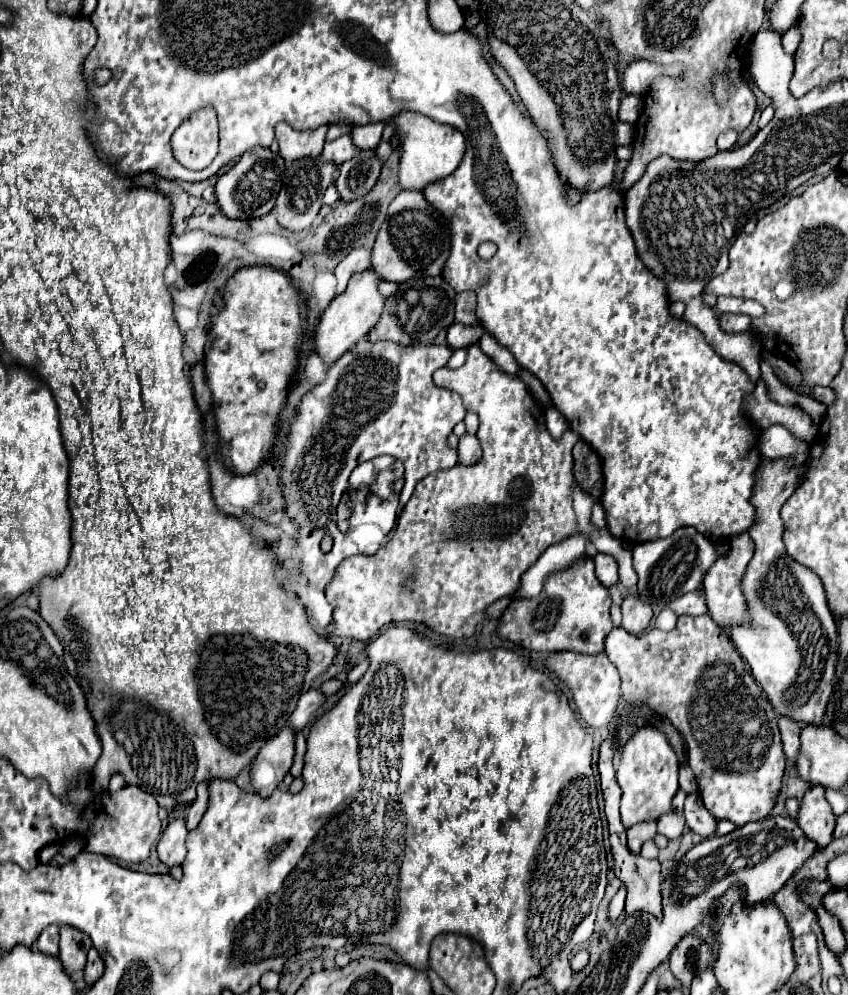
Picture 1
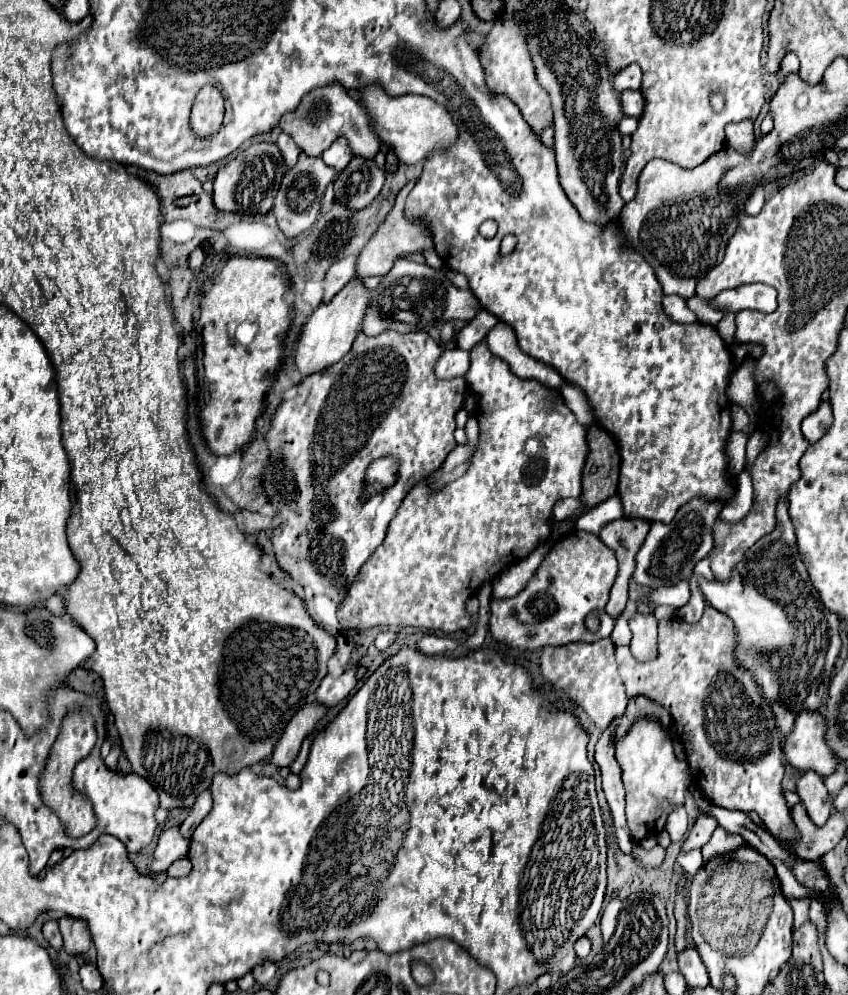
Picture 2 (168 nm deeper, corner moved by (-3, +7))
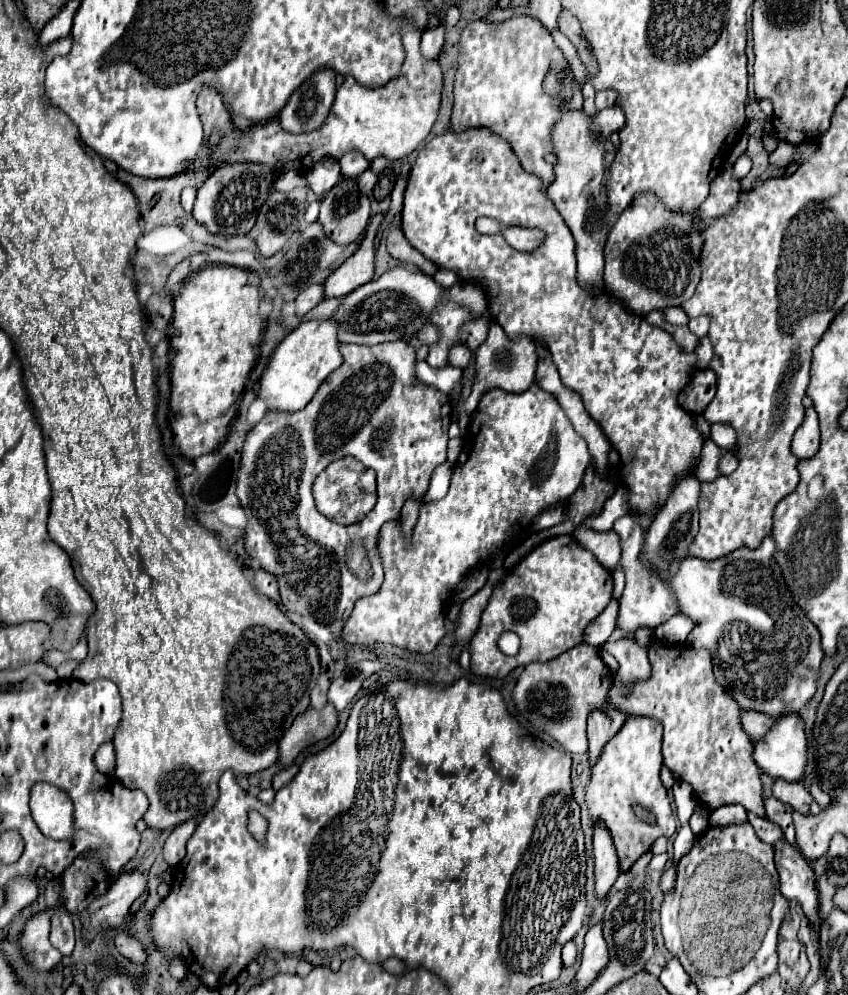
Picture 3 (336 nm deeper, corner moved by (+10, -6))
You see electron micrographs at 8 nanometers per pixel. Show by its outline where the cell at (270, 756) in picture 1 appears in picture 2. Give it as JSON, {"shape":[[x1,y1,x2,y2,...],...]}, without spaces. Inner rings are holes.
{"shape":[[310,703,310,705,304,705,294,717,292,721,286,725,280,741,276,743,272,755,270,755,270,763,278,769,282,767,288,767,298,751,300,751,300,745,304,741,306,735,312,733,314,725,318,723,318,719,322,719,326,713,326,707,318,705,318,703]]}

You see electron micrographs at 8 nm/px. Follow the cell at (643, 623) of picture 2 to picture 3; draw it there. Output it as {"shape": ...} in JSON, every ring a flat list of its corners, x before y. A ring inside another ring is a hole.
{"shape":[[621,638,617,642,605,642,601,648,617,658,619,670,615,678,619,678,619,682,625,688,631,688,633,682,651,678,651,664,647,658,647,650,639,646,635,640]]}

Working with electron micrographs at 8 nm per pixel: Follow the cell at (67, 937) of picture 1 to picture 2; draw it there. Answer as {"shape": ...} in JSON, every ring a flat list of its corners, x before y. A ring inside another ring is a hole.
{"shape":[[62,917,60,931,64,937,64,951,68,955,82,955,92,947,92,933,90,933,86,921]]}

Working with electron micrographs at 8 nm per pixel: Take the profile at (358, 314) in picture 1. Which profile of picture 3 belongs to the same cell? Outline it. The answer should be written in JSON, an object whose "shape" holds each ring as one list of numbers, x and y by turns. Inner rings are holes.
{"shape":[[311,320,301,322,293,332,289,332,283,342,275,348,267,370,259,380,259,398,267,402,267,410,275,412,297,412,305,408,325,378,343,364,337,342,337,324,333,320]]}

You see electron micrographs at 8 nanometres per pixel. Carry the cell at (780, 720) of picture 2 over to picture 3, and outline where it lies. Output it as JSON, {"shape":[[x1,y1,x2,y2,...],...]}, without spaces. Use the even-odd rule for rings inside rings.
{"shape":[[747,710,741,712,741,726,745,728,745,732,747,732,753,740,763,738,765,730,769,730,769,726,771,726,773,722,775,722,775,720,773,720,769,714,747,712]]}

